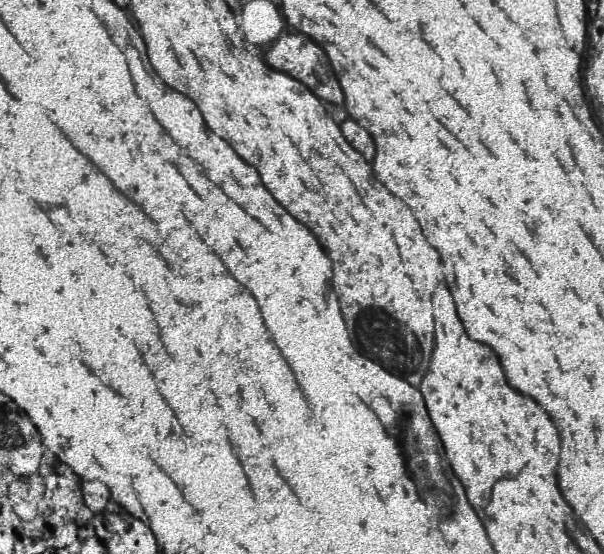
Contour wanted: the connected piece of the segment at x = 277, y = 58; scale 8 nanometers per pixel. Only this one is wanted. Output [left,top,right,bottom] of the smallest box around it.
[266,32,344,104]

